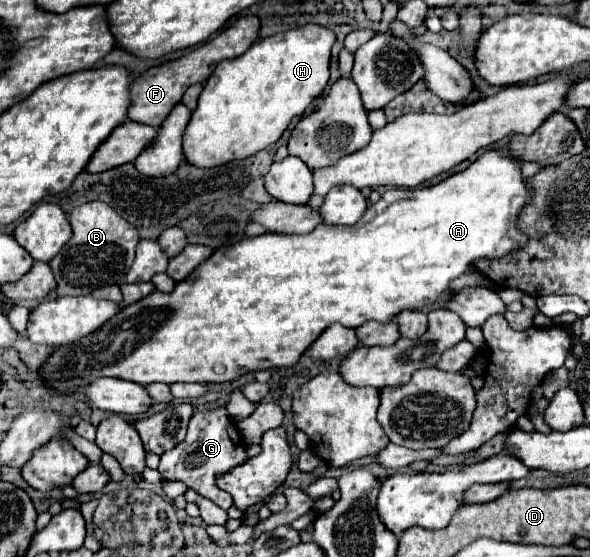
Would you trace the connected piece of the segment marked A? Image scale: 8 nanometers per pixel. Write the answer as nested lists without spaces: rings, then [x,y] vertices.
[[[489,149],[485,151],[477,161],[473,161],[465,171],[459,171],[447,179],[443,179],[437,185],[431,187],[423,187],[423,189],[401,189],[397,191],[387,191],[383,193],[383,197],[369,205],[365,215],[351,227],[343,227],[343,225],[317,225],[311,233],[305,235],[277,235],[277,233],[263,233],[257,237],[245,237],[239,243],[231,245],[225,253],[223,259],[219,263],[215,263],[213,267],[213,257],[209,257],[209,261],[205,261],[201,267],[197,267],[197,271],[193,271],[193,275],[189,275],[189,279],[183,279],[177,283],[177,287],[171,293],[163,293],[163,291],[153,291],[153,295],[147,295],[145,299],[141,299],[141,303],[133,303],[129,307],[123,307],[109,323],[105,323],[105,327],[101,327],[101,331],[95,331],[93,335],[87,335],[85,339],[81,339],[81,343],[73,343],[69,347],[57,347],[55,353],[51,355],[49,363],[45,363],[47,371],[43,373],[43,377],[49,381],[49,385],[53,385],[59,391],[73,391],[75,387],[83,387],[85,383],[91,383],[93,379],[99,377],[117,377],[117,379],[127,379],[127,381],[135,381],[139,385],[147,385],[147,383],[177,383],[177,381],[185,381],[185,383],[223,383],[223,381],[233,381],[237,377],[243,375],[243,371],[259,371],[259,369],[271,369],[271,367],[291,367],[299,361],[299,357],[303,355],[303,351],[331,325],[331,323],[341,323],[345,327],[359,327],[365,321],[391,321],[399,311],[405,309],[423,309],[429,307],[433,303],[437,303],[443,295],[449,295],[449,283],[459,277],[465,275],[469,271],[473,271],[473,261],[477,259],[493,259],[493,257],[505,257],[505,255],[513,255],[515,251],[523,249],[527,245],[527,235],[517,227],[517,219],[521,209],[531,201],[531,191],[527,185],[527,179],[521,173],[521,159],[513,157],[507,149]]]

